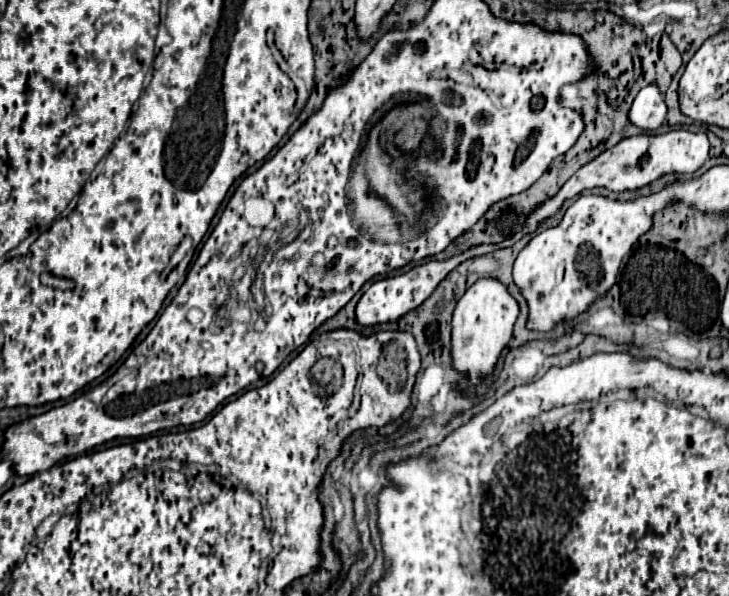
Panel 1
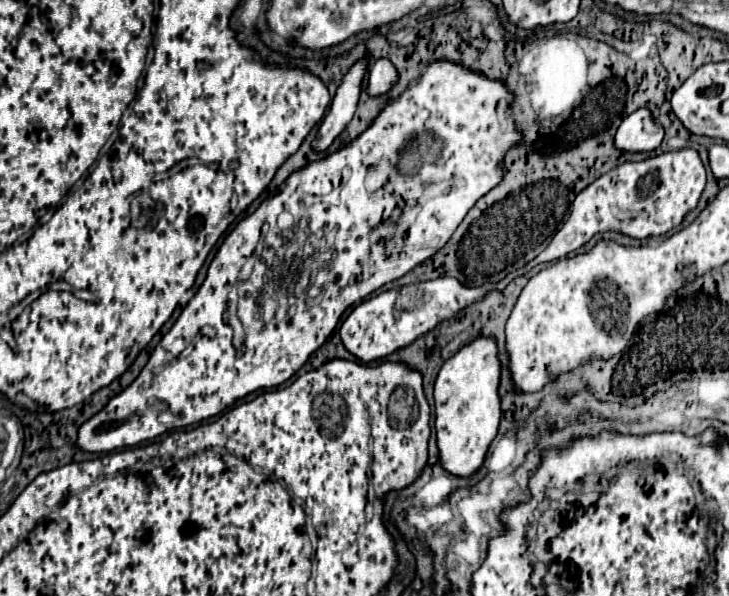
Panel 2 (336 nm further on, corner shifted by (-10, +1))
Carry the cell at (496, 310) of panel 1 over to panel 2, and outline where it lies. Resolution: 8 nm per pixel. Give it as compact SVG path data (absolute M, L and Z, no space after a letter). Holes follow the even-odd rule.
M479 337L445 361L435 381L435 429L441 467L455 477L475 475L485 461L487 449L499 431L499 359L497 345L491 337Z

